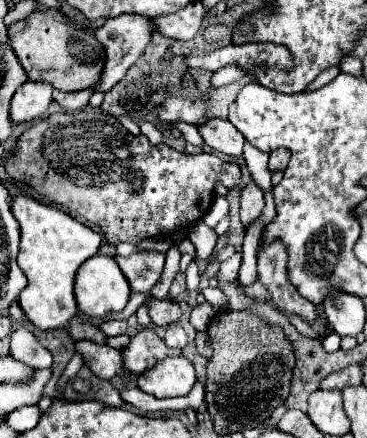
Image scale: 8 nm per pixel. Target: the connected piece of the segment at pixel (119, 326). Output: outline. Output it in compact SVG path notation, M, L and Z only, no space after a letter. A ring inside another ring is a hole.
M106 321L100 329L102 329L108 337L114 337L114 335L124 335L124 333L126 333L126 327L128 327L126 321Z

